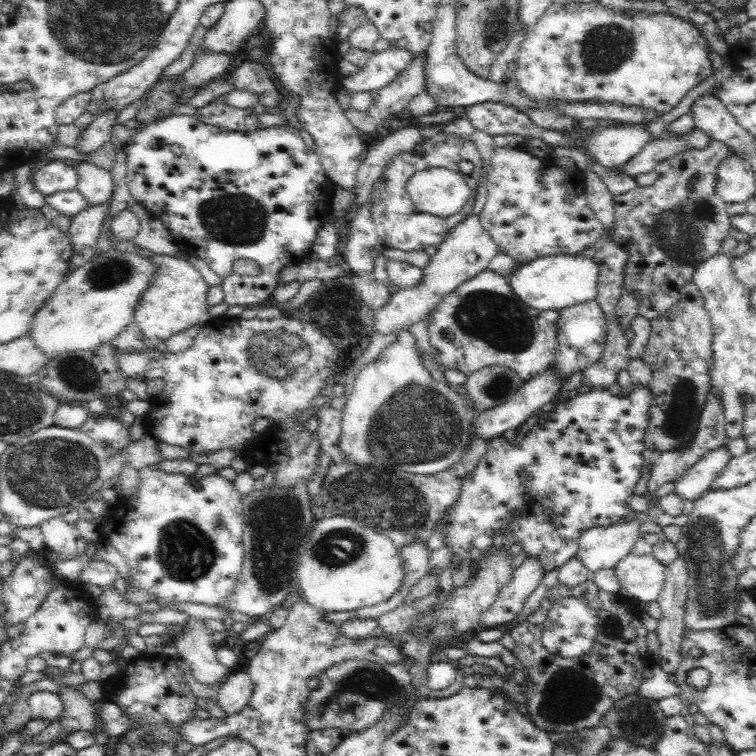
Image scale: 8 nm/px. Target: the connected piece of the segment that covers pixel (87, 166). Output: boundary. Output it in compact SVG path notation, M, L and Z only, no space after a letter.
M82 161L75 169L80 179L77 192L85 199L87 206L106 205L106 210L110 213L109 204L113 200L114 186L109 171L87 161Z

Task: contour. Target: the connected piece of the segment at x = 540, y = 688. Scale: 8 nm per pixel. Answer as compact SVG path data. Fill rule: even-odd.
M592 578L576 586L557 582L532 614L510 630L509 635L515 643L514 657L530 673L530 683L523 686L523 691L513 680L502 680L498 675L488 678L476 673L465 676L464 686L473 689L502 688L514 700L528 706L531 721L545 733L576 733L599 726L617 700L636 693L644 680L644 672L655 663L648 653L649 632L643 626L643 614L635 605L637 603L621 592L600 590ZM561 597L582 599L598 612L600 626L597 627L596 643L588 654L580 658L552 657L541 644L545 619Z

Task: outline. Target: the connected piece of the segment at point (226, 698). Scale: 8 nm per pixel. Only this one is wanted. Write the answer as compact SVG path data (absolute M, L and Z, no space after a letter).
M233 671L228 678L217 687L218 705L226 714L239 713L250 700L254 683L248 672Z

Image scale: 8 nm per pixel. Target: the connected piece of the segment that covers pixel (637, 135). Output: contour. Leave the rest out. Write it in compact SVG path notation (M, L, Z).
M643 126L598 128L586 142L588 152L603 168L618 170L635 158L651 140Z

